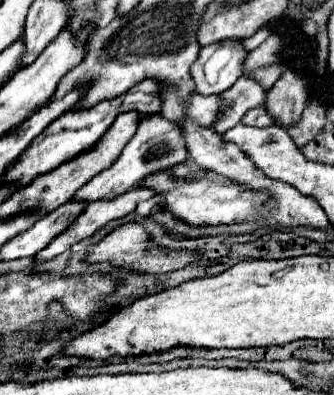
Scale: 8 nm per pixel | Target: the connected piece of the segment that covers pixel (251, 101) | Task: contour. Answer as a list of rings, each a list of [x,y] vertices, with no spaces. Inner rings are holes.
[[[241,76],[229,90],[225,90],[225,94],[219,94],[219,98],[223,100],[223,104],[227,104],[227,114],[223,114],[223,118],[219,118],[219,122],[215,122],[215,132],[223,134],[225,130],[237,126],[241,122],[241,116],[255,108],[261,106],[267,98],[267,94],[263,92],[261,84],[255,82],[253,78],[245,78]]]

